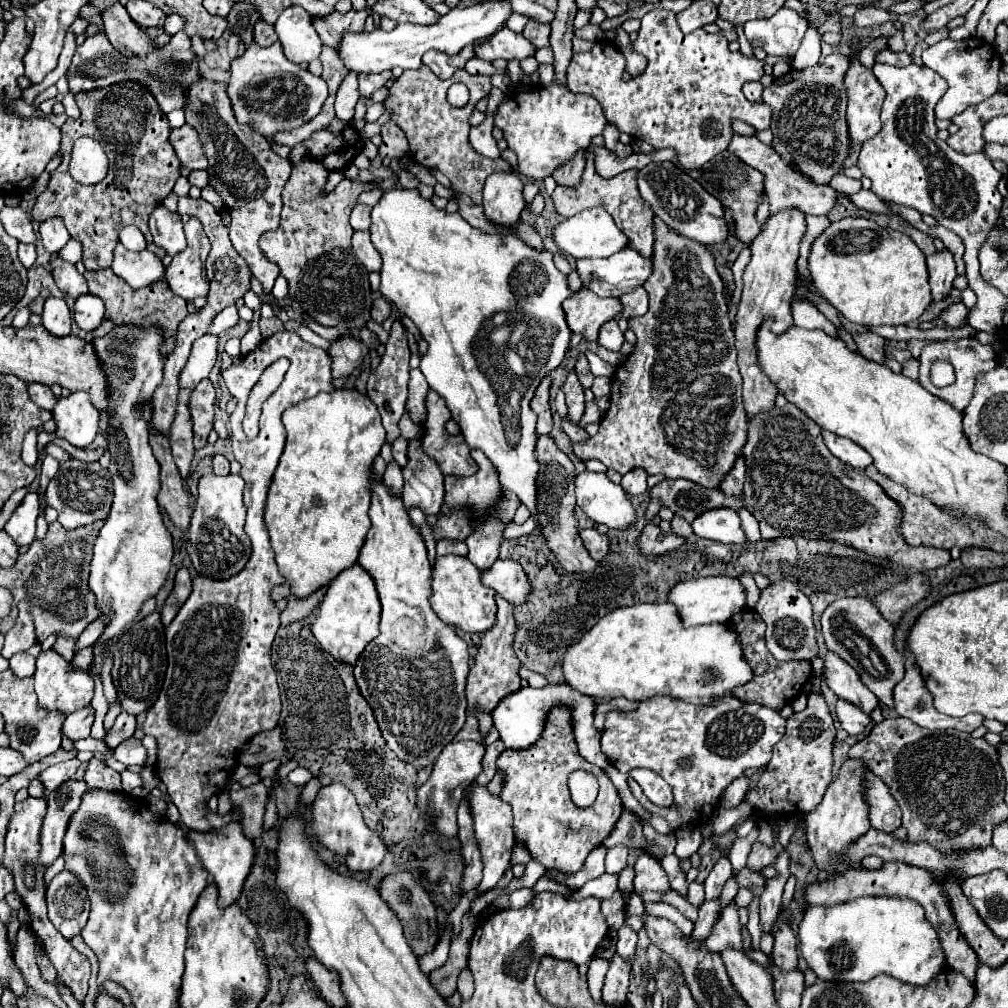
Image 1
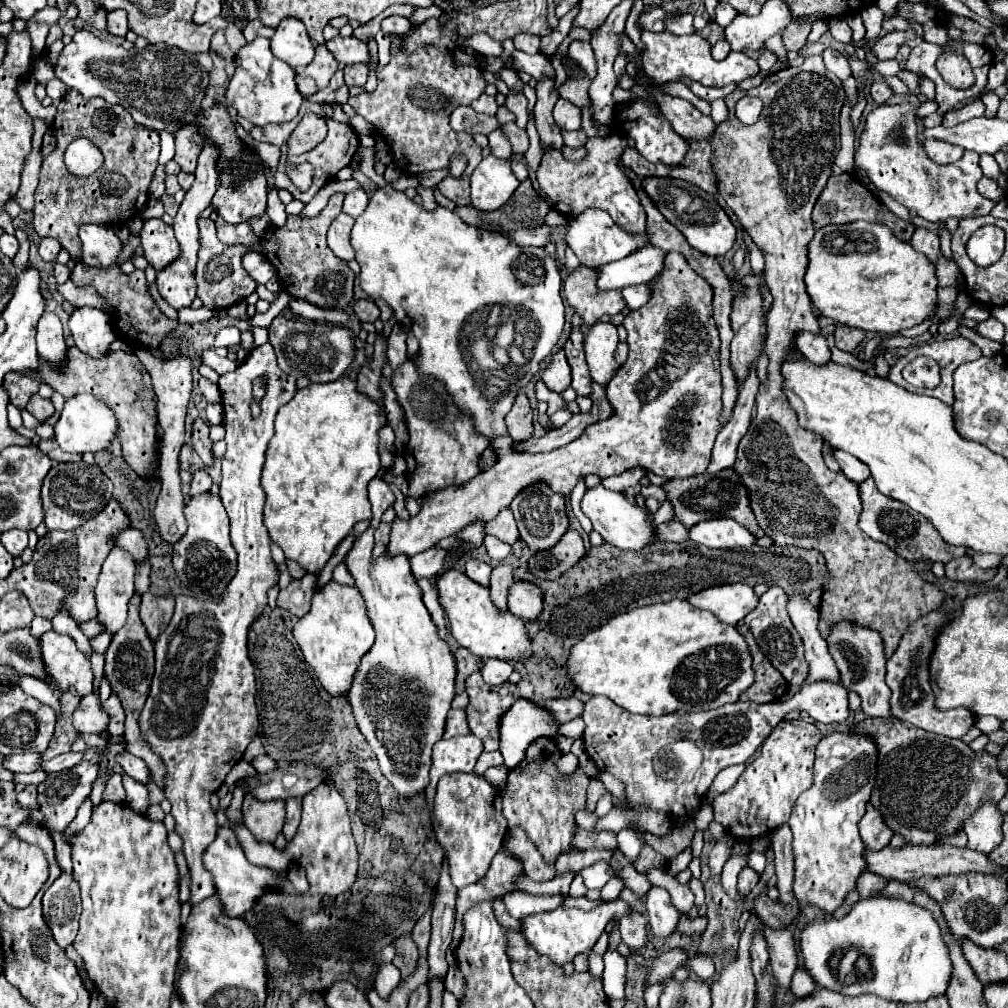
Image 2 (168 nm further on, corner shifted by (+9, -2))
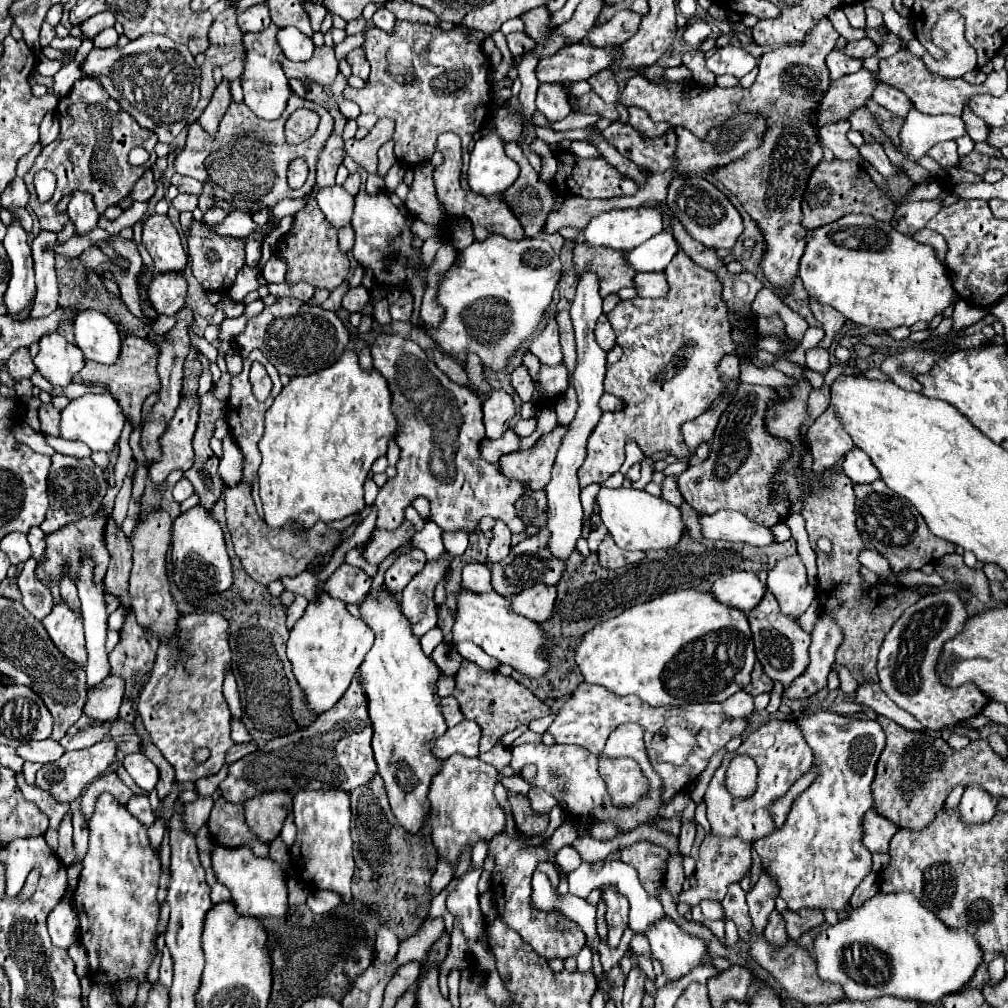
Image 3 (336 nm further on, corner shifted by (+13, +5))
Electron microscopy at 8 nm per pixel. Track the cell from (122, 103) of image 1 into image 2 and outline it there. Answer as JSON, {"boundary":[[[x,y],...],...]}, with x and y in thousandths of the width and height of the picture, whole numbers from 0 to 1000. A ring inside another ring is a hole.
{"boundary":[[[68,89],[57,105],[53,133],[57,147],[43,159],[31,224],[41,236],[57,236],[70,256],[78,258],[82,250],[76,234],[80,222],[120,222],[132,214],[132,208],[142,208],[146,202],[148,185],[158,165],[158,131],[132,121],[130,113],[118,103],[108,103],[102,97],[84,99],[76,89]],[[78,135],[94,141],[102,155],[106,155],[100,169],[88,177],[74,177],[63,163],[63,151],[68,141]]]}

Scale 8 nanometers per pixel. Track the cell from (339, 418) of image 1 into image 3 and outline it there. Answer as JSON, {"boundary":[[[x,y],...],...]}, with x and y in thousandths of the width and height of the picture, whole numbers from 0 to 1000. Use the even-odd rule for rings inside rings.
{"boundary":[[[342,348],[324,366],[303,374],[291,374],[265,406],[263,432],[257,438],[261,451],[257,463],[257,489],[265,521],[277,525],[285,517],[293,517],[297,523],[307,525],[314,515],[328,519],[362,505],[360,479],[368,461],[384,451],[384,439],[394,434],[394,422],[384,376],[374,366],[358,366],[352,348]]]}

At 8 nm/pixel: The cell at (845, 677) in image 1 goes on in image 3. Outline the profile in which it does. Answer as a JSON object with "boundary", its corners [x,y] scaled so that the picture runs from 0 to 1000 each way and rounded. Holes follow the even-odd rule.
{"boundary":[[[793,549],[773,555],[763,564],[761,584],[773,596],[775,606],[779,610],[787,610],[789,614],[793,614],[809,594],[809,582],[801,576],[801,566]]]}

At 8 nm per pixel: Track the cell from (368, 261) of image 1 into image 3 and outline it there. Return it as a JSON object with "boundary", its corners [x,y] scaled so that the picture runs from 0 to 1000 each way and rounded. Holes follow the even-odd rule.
{"boundary":[[[328,184],[318,186],[313,193],[318,209],[324,213],[326,221],[330,221],[334,227],[338,227],[342,221],[348,219],[350,211],[350,193],[346,193],[340,186]]]}

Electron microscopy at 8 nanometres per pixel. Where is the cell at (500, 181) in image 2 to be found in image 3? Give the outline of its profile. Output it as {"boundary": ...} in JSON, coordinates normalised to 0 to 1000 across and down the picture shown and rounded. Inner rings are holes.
{"boundary":[[[483,130],[467,152],[465,184],[469,191],[491,193],[501,189],[515,174],[515,164],[501,154],[499,138],[491,130]]]}

